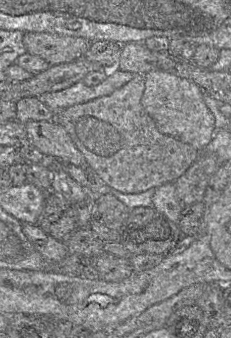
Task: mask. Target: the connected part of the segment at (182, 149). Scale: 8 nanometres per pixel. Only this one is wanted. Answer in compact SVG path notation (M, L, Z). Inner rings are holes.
M135 74L129 82L109 95L76 104L55 113L55 121L66 129L86 159L86 164L98 174L106 185L125 194L137 194L165 183L174 183L200 154L200 151L191 145L158 130L154 120L141 104L144 89L144 75Z

